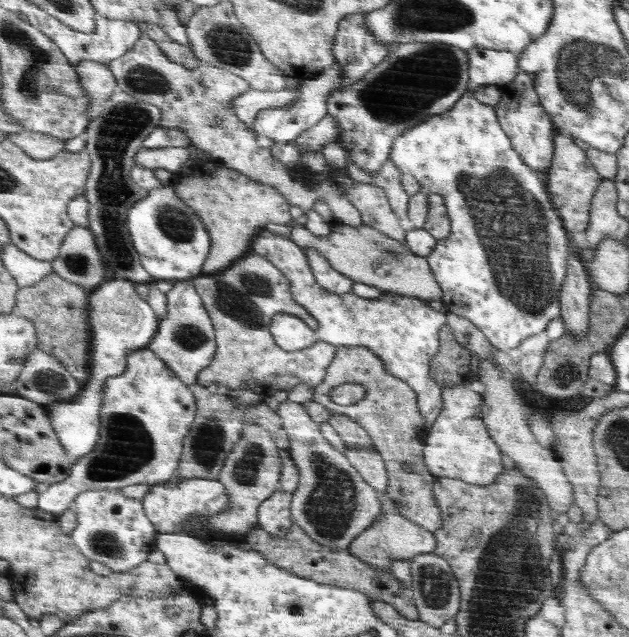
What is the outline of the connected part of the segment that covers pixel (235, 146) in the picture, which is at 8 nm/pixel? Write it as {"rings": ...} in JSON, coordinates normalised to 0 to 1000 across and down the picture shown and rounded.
{"rings":[[[226,52],[215,77],[175,102],[188,122],[191,141],[203,144],[218,157],[253,166],[259,174],[254,198],[296,204],[307,228],[335,239],[340,253],[385,268],[397,279],[410,281],[410,286],[442,295],[459,312],[463,323],[472,323],[485,334],[506,314],[515,317],[507,301],[493,298],[475,283],[469,283],[463,265],[437,250],[429,234],[412,231],[402,199],[393,198],[372,179],[366,163],[380,148],[397,140],[397,130],[391,124],[335,99],[323,97],[313,110],[291,104],[291,99],[272,93],[245,60],[231,52]]]}

